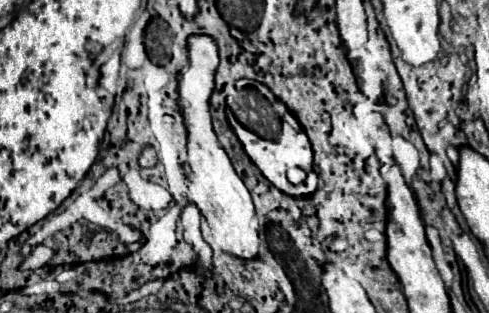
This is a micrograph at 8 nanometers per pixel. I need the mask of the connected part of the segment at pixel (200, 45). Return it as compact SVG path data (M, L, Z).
M191 36L189 38L189 68L181 72L179 76L181 78L179 100L187 104L183 106L183 116L187 120L187 132L189 132L189 144L187 144L189 166L193 170L193 176L195 176L195 182L201 194L201 198L195 204L205 216L215 242L225 254L231 254L243 260L255 260L259 254L259 248L257 248L259 246L259 222L255 216L253 200L243 180L233 170L229 156L219 146L217 136L211 128L209 96L215 88L213 78L215 78L217 66L219 66L219 54L217 54L215 40L211 36Z

